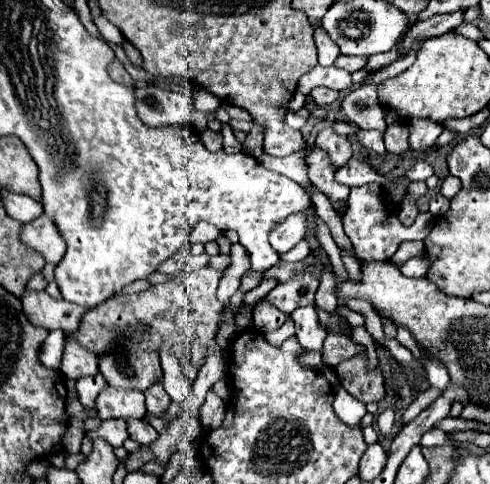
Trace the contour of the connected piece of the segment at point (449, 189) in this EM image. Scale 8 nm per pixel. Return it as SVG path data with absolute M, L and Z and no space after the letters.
M448 175L442 182L440 193L448 199L452 199L461 189L461 181L452 175Z

